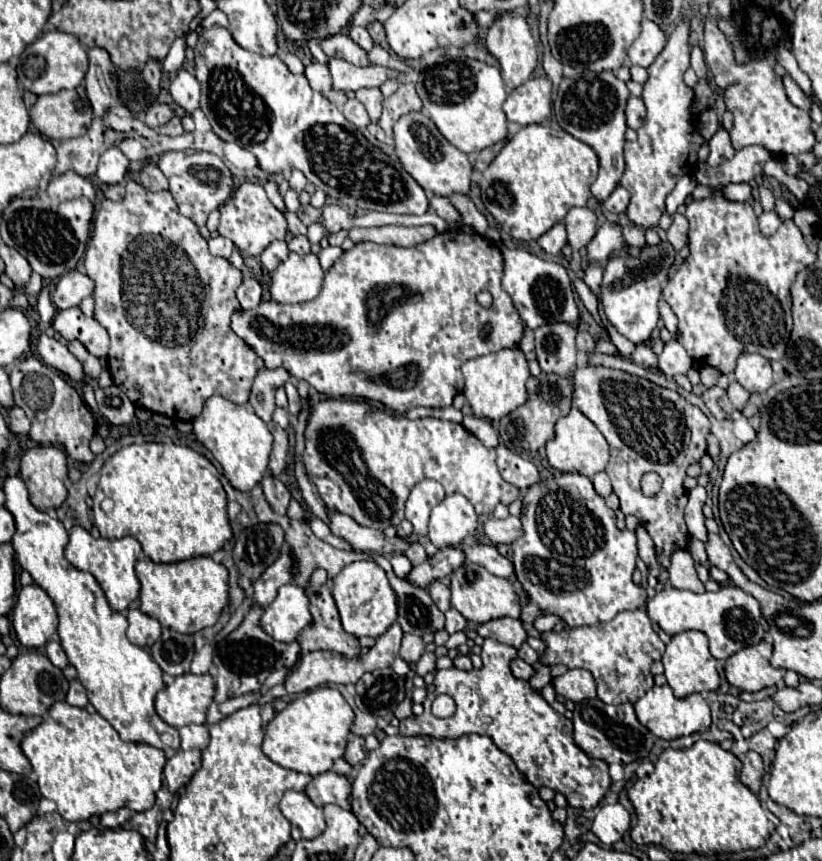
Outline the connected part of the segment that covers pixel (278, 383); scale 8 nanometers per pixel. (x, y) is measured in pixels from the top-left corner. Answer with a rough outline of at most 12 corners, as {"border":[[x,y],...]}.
{"border":[[283,368],[257,374],[249,402],[263,422],[275,412],[275,390],[291,376]]}

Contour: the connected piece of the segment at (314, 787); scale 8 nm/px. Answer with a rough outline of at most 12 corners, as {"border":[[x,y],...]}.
{"border":[[333,770],[315,776],[305,792],[315,806],[351,810],[351,782]]}

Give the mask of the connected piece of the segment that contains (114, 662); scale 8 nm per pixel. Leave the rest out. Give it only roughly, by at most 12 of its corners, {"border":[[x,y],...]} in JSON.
{"border":[[5,476],[13,550],[53,600],[95,710],[125,742],[179,748],[153,706],[163,672],[125,636],[61,520]]}

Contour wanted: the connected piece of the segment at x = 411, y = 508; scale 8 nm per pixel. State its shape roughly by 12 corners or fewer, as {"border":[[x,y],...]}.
{"border":[[435,480],[411,488],[405,518],[425,536],[429,512],[445,498]]}

